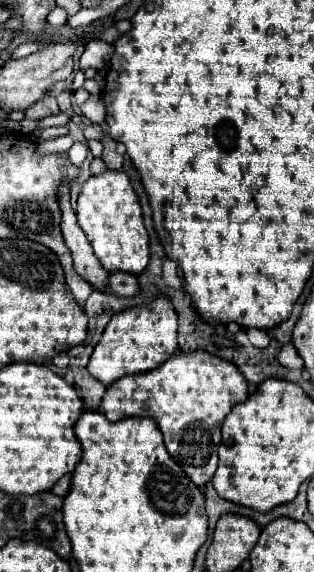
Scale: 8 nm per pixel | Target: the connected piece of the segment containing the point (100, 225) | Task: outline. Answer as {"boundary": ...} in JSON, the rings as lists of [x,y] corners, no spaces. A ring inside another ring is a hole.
{"boundary":[[[106,170],[104,174],[90,176],[78,196],[78,226],[84,230],[96,258],[106,270],[120,270],[128,274],[140,274],[148,266],[150,248],[148,232],[142,224],[140,202],[124,172]]]}

